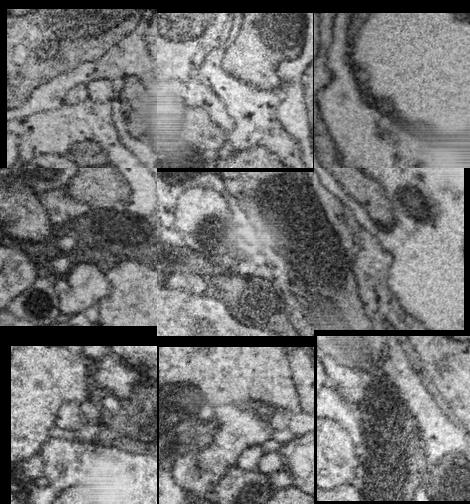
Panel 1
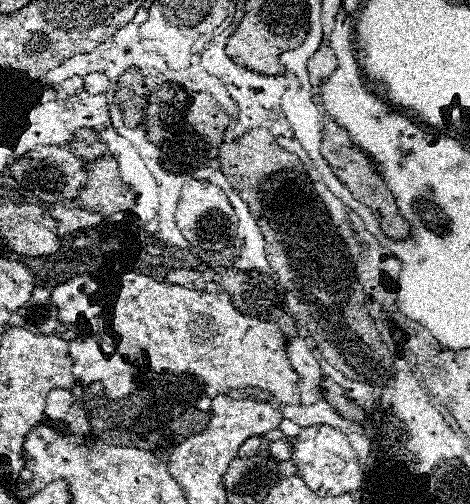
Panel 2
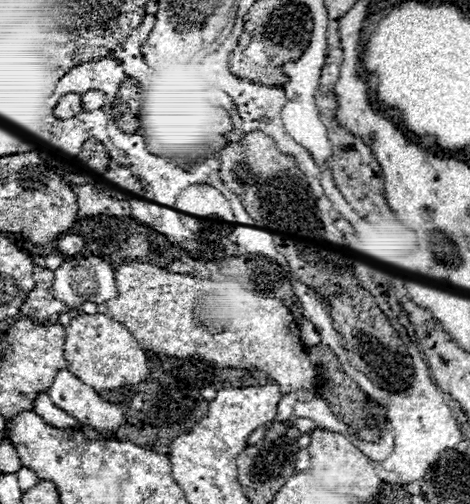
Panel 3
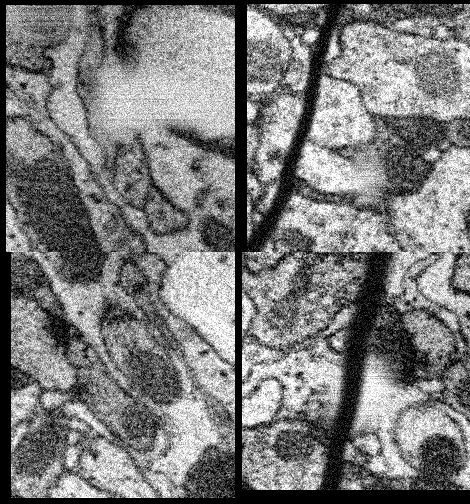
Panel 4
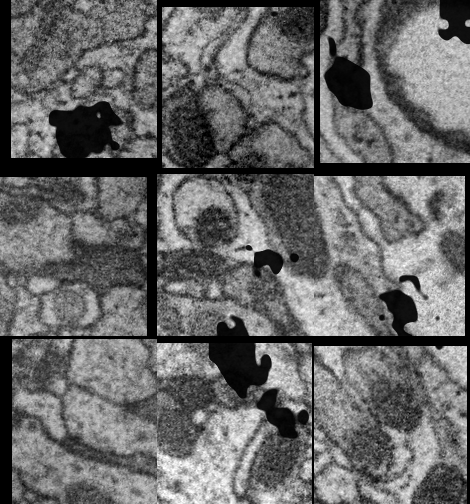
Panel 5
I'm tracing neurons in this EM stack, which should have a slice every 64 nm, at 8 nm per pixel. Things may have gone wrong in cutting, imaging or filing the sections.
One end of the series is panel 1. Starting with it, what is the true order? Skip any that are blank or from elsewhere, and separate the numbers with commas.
1, 2, 3, 4, 5

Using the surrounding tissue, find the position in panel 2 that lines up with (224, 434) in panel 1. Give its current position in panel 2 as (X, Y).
(222, 424)

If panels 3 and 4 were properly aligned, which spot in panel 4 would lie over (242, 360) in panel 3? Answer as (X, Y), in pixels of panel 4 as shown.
(469, 120)

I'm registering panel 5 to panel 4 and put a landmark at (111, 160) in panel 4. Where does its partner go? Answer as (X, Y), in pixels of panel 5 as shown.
(357, 154)

